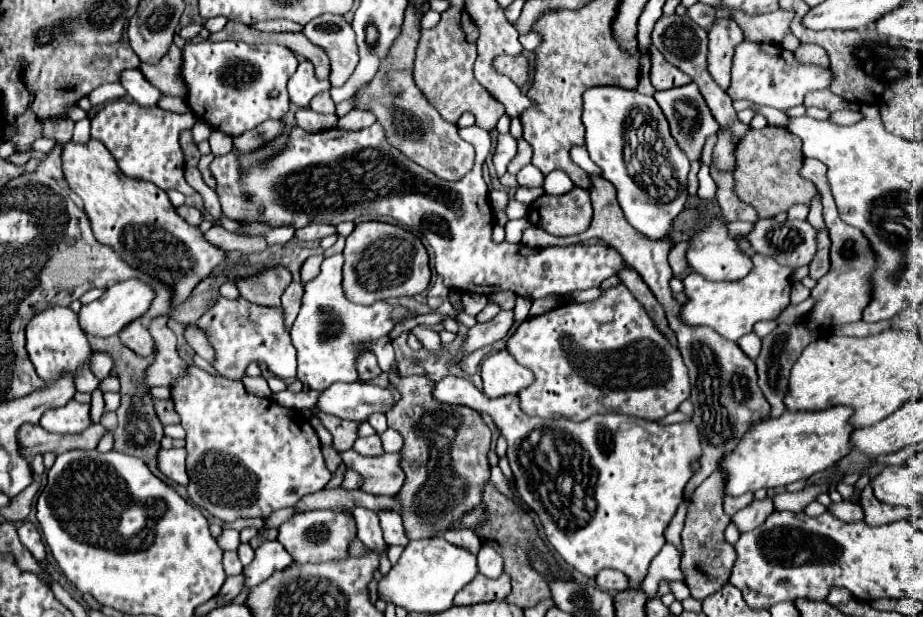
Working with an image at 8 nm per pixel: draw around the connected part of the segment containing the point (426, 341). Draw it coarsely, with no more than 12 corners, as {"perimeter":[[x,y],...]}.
{"perimeter":[[418,325],[411,331],[431,353],[439,353],[437,332]]}

